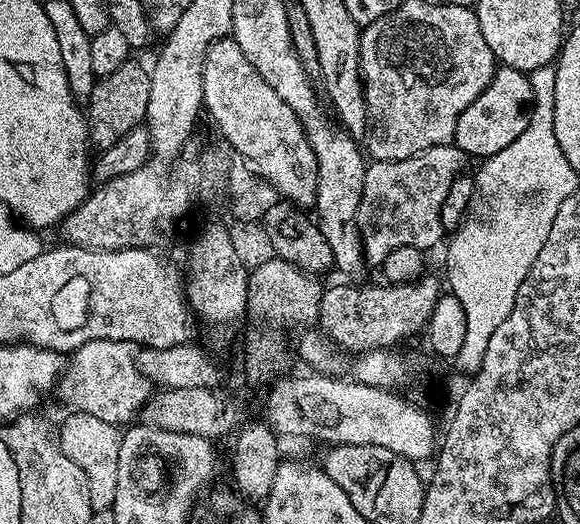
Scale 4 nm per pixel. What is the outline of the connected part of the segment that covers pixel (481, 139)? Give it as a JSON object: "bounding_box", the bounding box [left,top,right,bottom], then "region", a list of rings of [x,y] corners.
{"bounding_box":[455,66,534,157],"region":[[[497,66],[494,77],[486,89],[458,117],[455,146],[465,156],[487,157],[506,149],[530,125],[530,113],[534,101],[534,89],[527,74],[513,67]]]}

